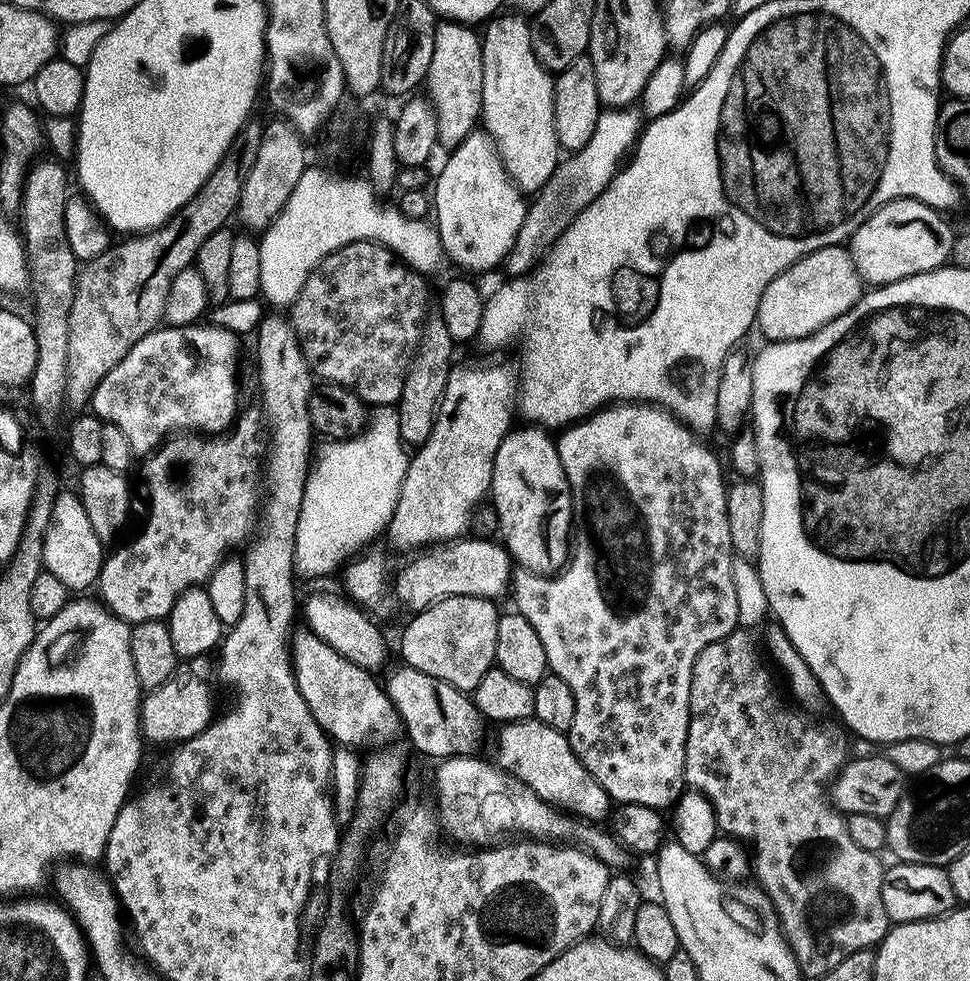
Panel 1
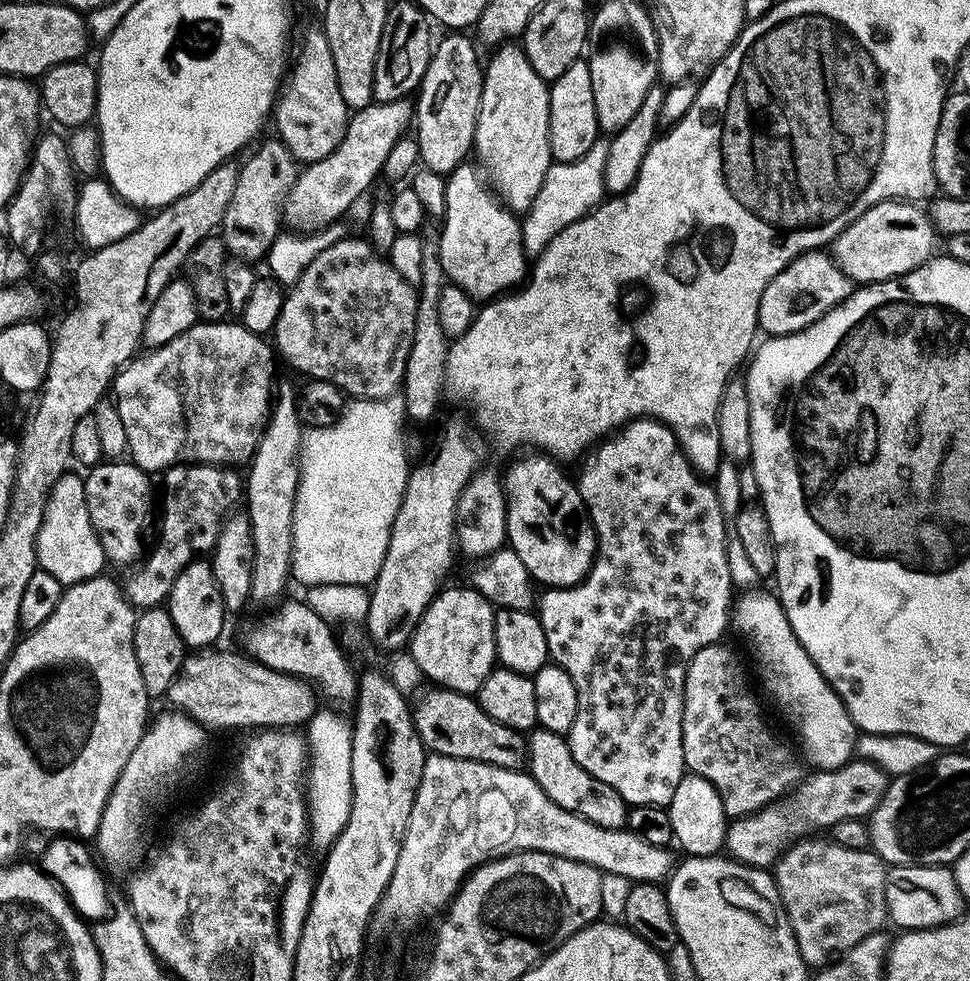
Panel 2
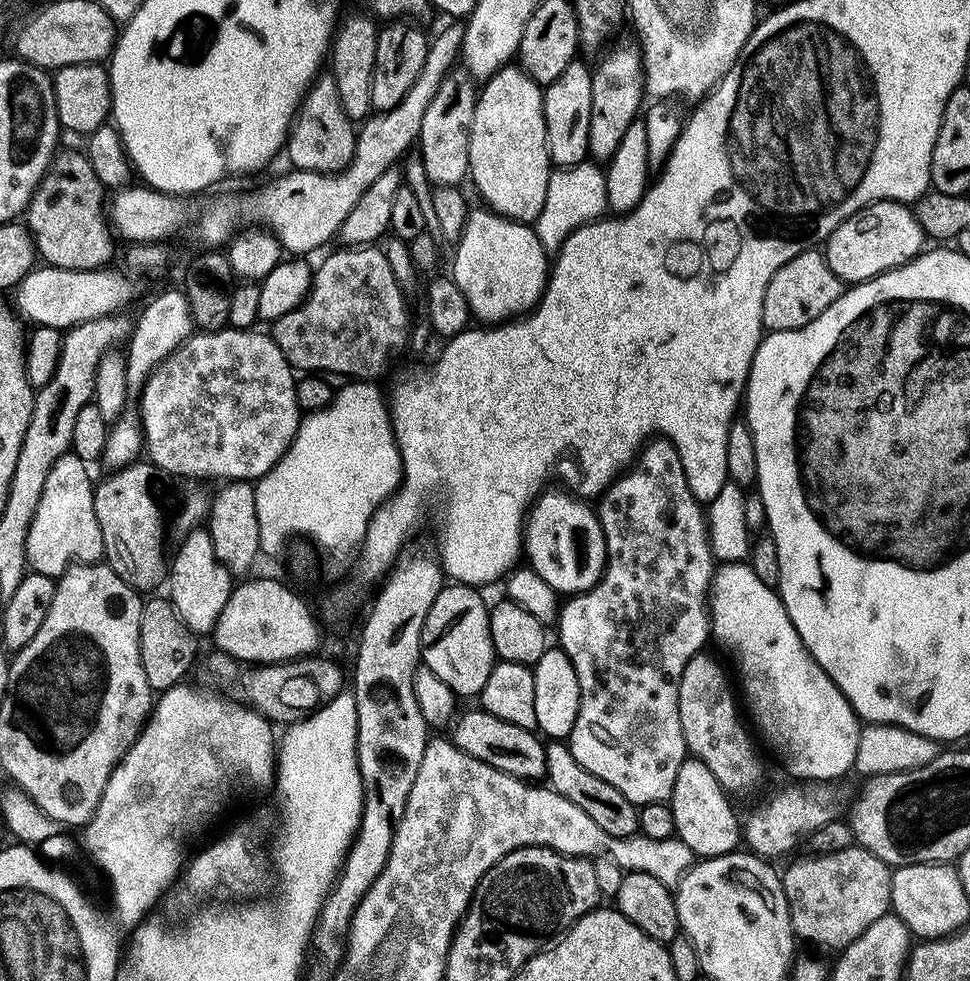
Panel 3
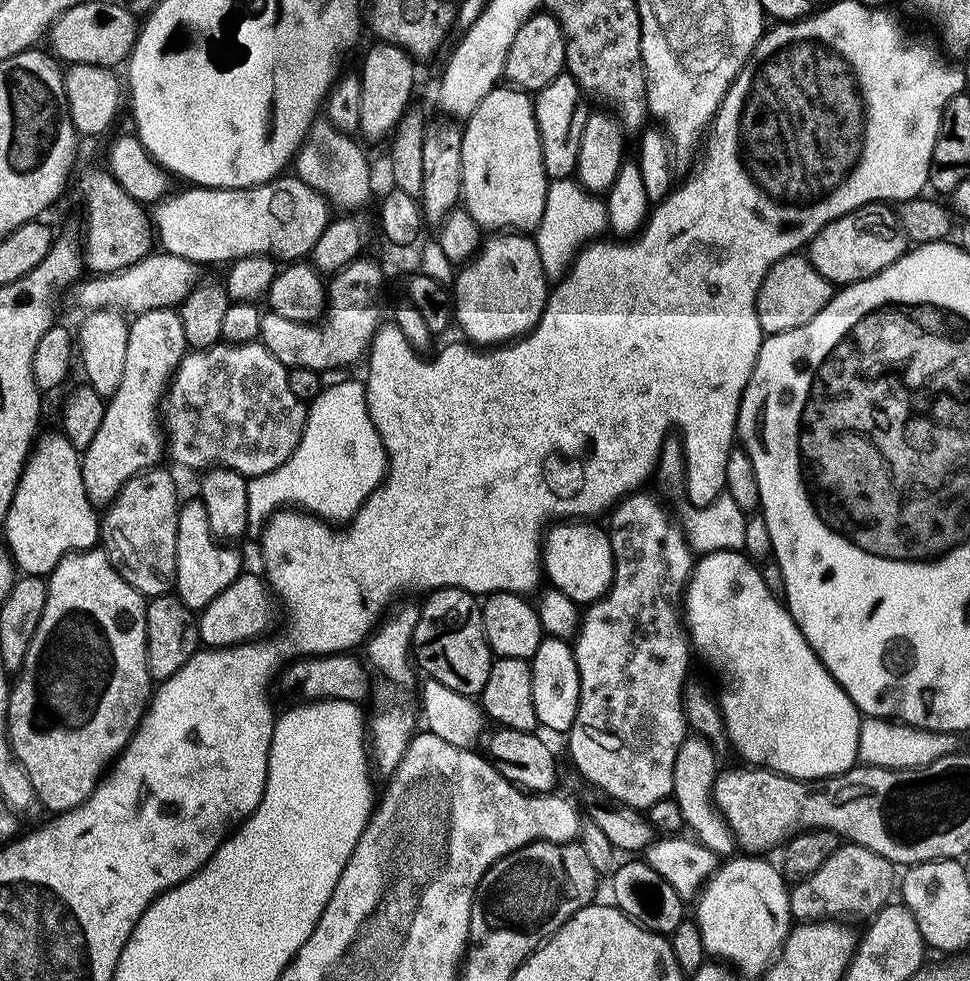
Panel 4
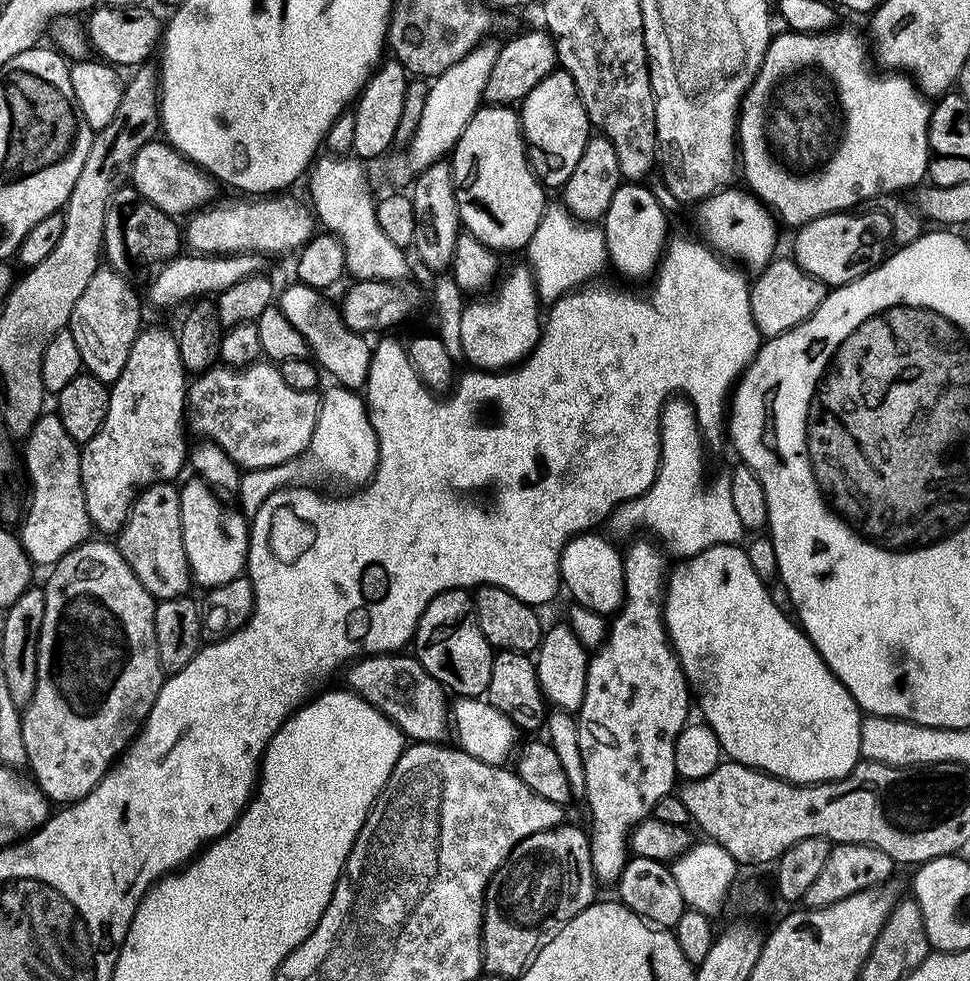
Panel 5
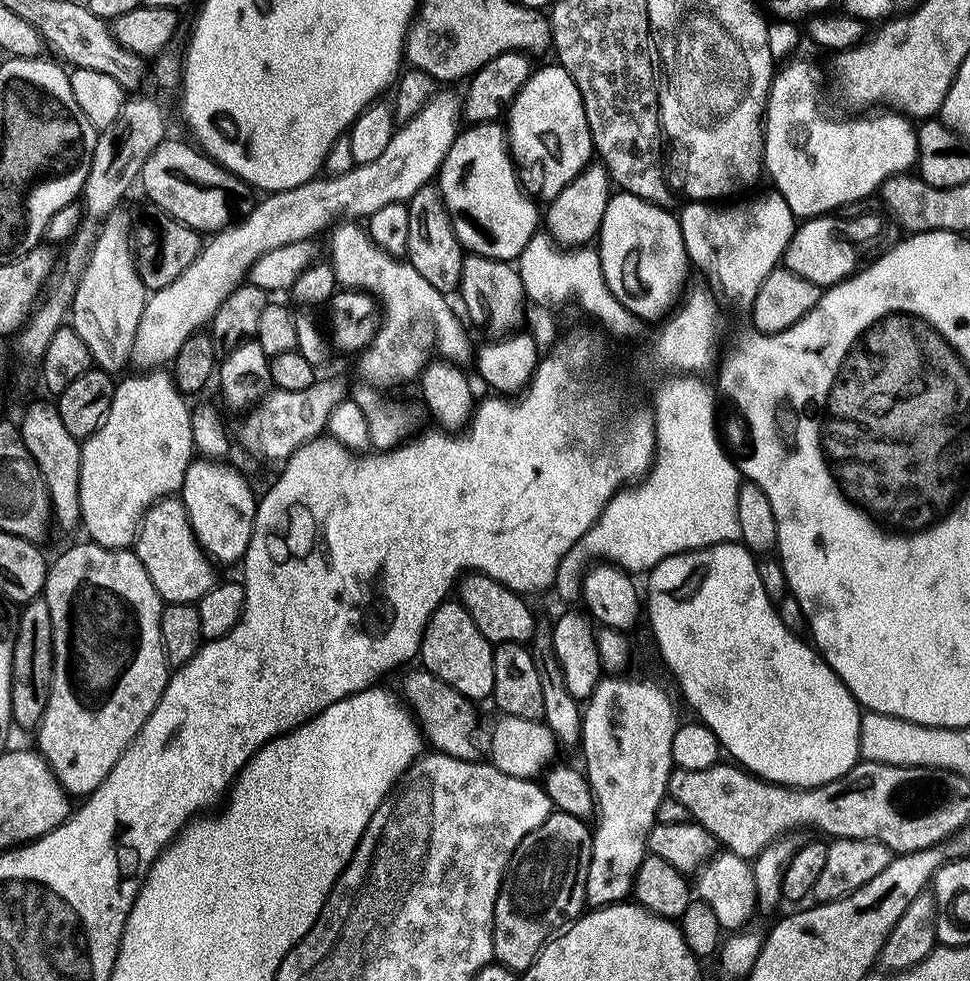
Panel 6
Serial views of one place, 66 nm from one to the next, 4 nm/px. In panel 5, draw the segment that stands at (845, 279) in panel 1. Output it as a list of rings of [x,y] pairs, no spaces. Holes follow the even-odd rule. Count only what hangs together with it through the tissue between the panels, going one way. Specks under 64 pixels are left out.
[[[773,258],[764,268],[755,273],[748,290],[750,314],[754,318],[756,328],[761,337],[771,338],[789,332],[794,326],[806,322],[818,306],[822,306],[826,295],[826,286],[821,280],[815,280],[802,266],[796,264],[795,259],[780,260]]]

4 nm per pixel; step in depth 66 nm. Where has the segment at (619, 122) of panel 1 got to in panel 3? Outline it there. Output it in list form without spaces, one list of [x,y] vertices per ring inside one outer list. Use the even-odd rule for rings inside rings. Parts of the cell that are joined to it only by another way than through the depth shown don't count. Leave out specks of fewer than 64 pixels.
[[[596,162],[576,164],[573,168],[557,167],[548,179],[546,186],[546,202],[542,206],[542,214],[534,221],[538,238],[544,251],[549,254],[559,252],[560,247],[584,224],[599,220],[609,211],[606,198],[605,169]]]

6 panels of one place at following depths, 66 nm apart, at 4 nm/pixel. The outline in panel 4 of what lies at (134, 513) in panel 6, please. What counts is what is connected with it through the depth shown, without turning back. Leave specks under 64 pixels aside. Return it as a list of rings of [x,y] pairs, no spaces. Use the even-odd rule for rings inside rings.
[[[175,307],[137,312],[131,317],[128,330],[122,380],[107,401],[102,426],[98,426],[94,442],[82,452],[82,482],[96,506],[111,504],[129,478],[161,463],[160,455],[165,455],[166,444],[162,439],[162,416],[156,413],[156,403],[159,400],[161,403],[162,393],[171,385],[176,367],[189,351],[186,330]]]

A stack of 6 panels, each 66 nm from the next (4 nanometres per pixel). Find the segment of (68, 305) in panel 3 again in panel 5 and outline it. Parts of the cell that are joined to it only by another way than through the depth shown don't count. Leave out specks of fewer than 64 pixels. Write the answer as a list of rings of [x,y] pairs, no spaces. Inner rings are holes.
[[[238,252],[235,254],[209,255],[209,254],[177,254],[171,260],[159,265],[156,277],[148,288],[148,298],[156,306],[172,306],[182,302],[187,303],[205,294],[219,294],[234,282],[242,282],[248,278],[265,271],[265,257],[258,252]]]

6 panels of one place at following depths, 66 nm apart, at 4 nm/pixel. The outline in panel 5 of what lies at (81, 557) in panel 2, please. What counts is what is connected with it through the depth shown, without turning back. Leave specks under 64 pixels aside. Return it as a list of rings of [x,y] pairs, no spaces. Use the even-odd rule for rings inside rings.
[[[54,412],[41,413],[25,437],[22,460],[32,486],[30,506],[26,508],[18,535],[33,565],[54,566],[70,550],[89,539],[92,527],[81,486],[81,447],[73,442]]]

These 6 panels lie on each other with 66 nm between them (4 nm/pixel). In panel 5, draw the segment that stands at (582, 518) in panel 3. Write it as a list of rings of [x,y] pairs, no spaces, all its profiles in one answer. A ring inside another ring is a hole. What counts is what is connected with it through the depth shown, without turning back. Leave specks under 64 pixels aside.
[[[581,534],[568,541],[560,552],[560,578],[575,603],[608,618],[624,604],[624,557],[619,547],[596,535],[600,534]]]

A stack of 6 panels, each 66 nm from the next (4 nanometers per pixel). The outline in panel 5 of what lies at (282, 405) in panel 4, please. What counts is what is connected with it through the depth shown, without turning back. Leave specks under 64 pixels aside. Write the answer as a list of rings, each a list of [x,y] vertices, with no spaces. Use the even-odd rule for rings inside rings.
[[[272,362],[245,364],[242,368],[213,366],[199,373],[186,388],[186,424],[197,432],[197,437],[213,440],[241,469],[273,468],[295,461],[308,451],[314,426],[318,422],[320,396],[316,392],[290,390],[282,379],[279,367]]]

